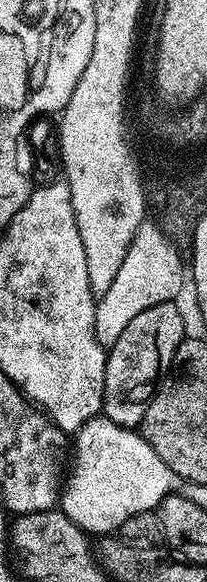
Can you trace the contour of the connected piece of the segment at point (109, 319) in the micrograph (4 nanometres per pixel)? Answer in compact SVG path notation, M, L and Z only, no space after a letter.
M143 220L137 227L136 237L129 246L128 254L124 257L111 288L95 302L94 328L102 347L109 349L114 345L137 314L152 308L153 305L173 302L178 297L176 295L182 289L184 271L177 250L179 248L174 241L155 220Z

